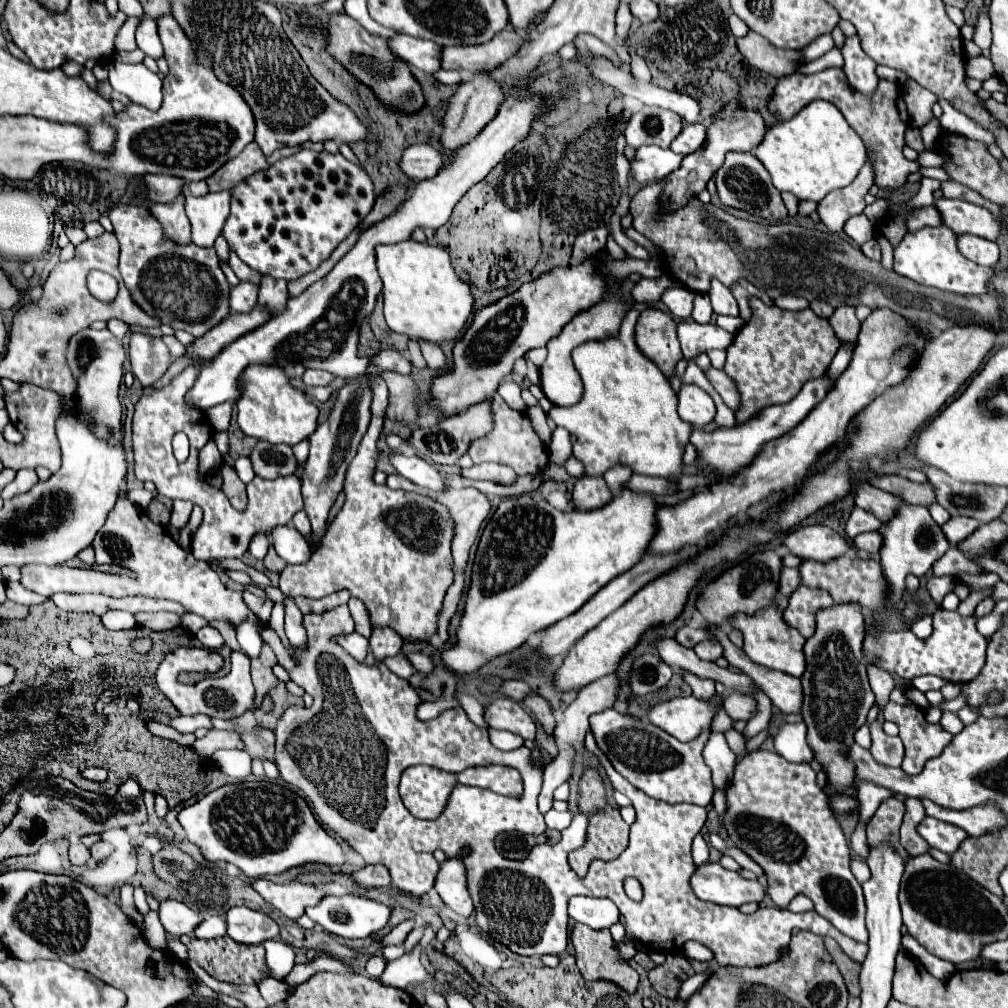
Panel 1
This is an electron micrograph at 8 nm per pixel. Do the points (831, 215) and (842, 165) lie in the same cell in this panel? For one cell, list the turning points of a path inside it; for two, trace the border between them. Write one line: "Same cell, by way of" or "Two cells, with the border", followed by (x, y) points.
Two cells, with the border (819, 200), (823, 200), (834, 190), (849, 186), (856, 179), (856, 176), (868, 160)

